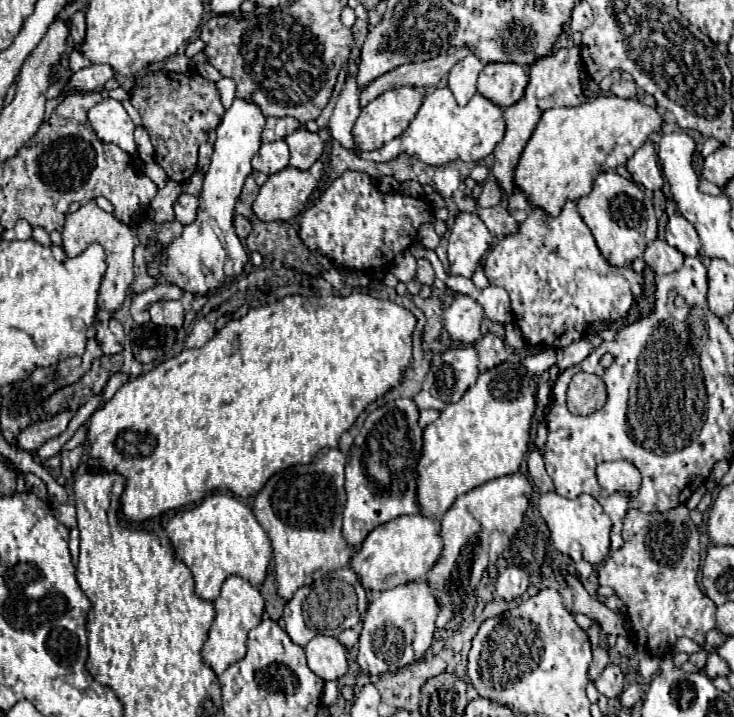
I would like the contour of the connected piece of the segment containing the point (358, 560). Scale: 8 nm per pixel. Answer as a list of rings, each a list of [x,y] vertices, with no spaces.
[[[422,513],[402,515],[380,527],[376,527],[362,543],[362,549],[352,555],[350,567],[360,575],[364,587],[372,593],[404,585],[408,581],[426,579],[434,563],[442,557],[444,539],[442,525],[436,517],[426,517]]]

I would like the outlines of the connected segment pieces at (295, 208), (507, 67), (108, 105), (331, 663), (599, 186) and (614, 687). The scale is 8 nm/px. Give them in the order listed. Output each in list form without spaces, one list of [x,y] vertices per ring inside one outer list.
[[[316,161],[306,171],[300,171],[296,167],[284,167],[284,171],[270,175],[268,181],[260,187],[258,199],[252,205],[256,217],[262,221],[290,221],[292,217],[300,215],[306,209],[306,205],[308,205],[314,189],[318,187],[322,175],[324,175],[324,163],[322,161]]]
[[[488,63],[478,77],[478,93],[492,99],[500,107],[508,107],[520,99],[528,83],[528,73],[518,63]]]
[[[112,97],[102,99],[88,111],[88,119],[90,119],[94,133],[104,143],[114,143],[114,145],[122,147],[128,155],[132,155],[132,157],[136,155],[136,145],[134,145],[136,125],[128,117],[128,113],[120,101],[112,99]]]
[[[316,635],[306,647],[306,659],[312,673],[316,673],[324,681],[336,681],[348,671],[346,663],[346,649],[334,639]]]
[[[606,171],[596,177],[592,193],[578,201],[578,213],[590,227],[602,257],[614,267],[630,265],[634,259],[642,257],[646,243],[656,239],[652,197],[636,183],[620,177],[616,171]]]
[[[608,665],[596,679],[594,679],[596,689],[606,695],[608,699],[620,697],[622,689],[624,689],[624,673],[620,671],[620,667],[616,665]]]

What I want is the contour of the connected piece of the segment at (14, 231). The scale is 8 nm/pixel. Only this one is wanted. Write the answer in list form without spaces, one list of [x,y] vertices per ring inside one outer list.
[[[18,219],[12,229],[6,229],[2,233],[2,239],[8,239],[8,241],[12,241],[12,239],[30,239],[30,237],[32,237],[32,227],[24,219]]]

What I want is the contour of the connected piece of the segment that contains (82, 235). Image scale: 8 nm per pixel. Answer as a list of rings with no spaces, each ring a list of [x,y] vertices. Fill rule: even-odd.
[[[90,199],[88,203],[84,203],[78,211],[68,213],[66,215],[66,223],[62,229],[62,245],[66,255],[78,255],[80,251],[84,251],[84,247],[92,241],[98,241],[104,251],[106,251],[106,275],[102,279],[100,285],[100,309],[108,309],[108,311],[116,311],[124,297],[126,297],[126,289],[130,287],[134,273],[132,273],[132,253],[136,247],[136,231],[132,231],[126,223],[118,221],[114,215],[104,213],[94,199]]]

